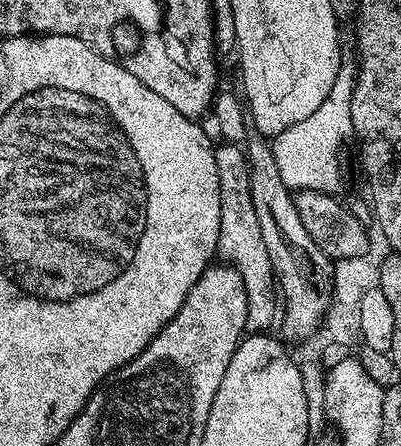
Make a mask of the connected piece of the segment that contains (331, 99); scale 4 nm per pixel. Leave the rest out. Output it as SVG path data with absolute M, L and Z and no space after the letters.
M341 63L338 78L334 78L334 86L330 86L330 94L326 94L326 102L322 102L310 118L290 126L290 130L282 130L282 134L271 141L278 174L282 174L282 182L286 182L288 188L339 193L340 151L352 136L350 98L356 85L356 69L355 63Z

